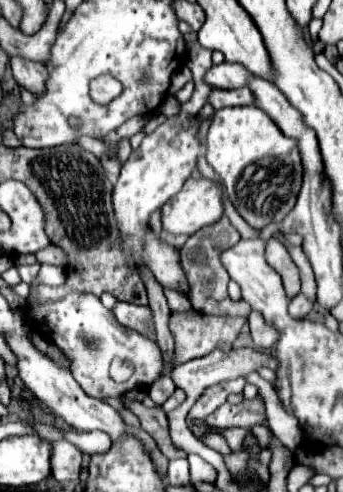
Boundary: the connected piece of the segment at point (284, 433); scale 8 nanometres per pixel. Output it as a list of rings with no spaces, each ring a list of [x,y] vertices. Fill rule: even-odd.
[[[257,372],[247,376],[249,384],[259,386],[259,394],[265,400],[267,406],[267,426],[273,430],[275,438],[291,452],[301,448],[303,442],[303,430],[299,430],[299,420],[295,420],[295,416],[291,416],[283,404],[279,404],[279,396],[275,396],[275,388],[263,380]]]

